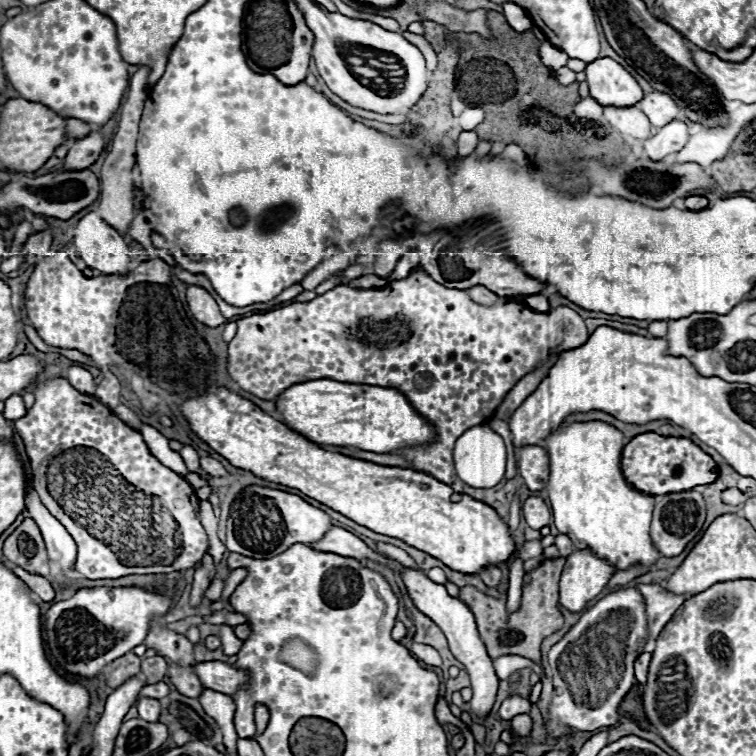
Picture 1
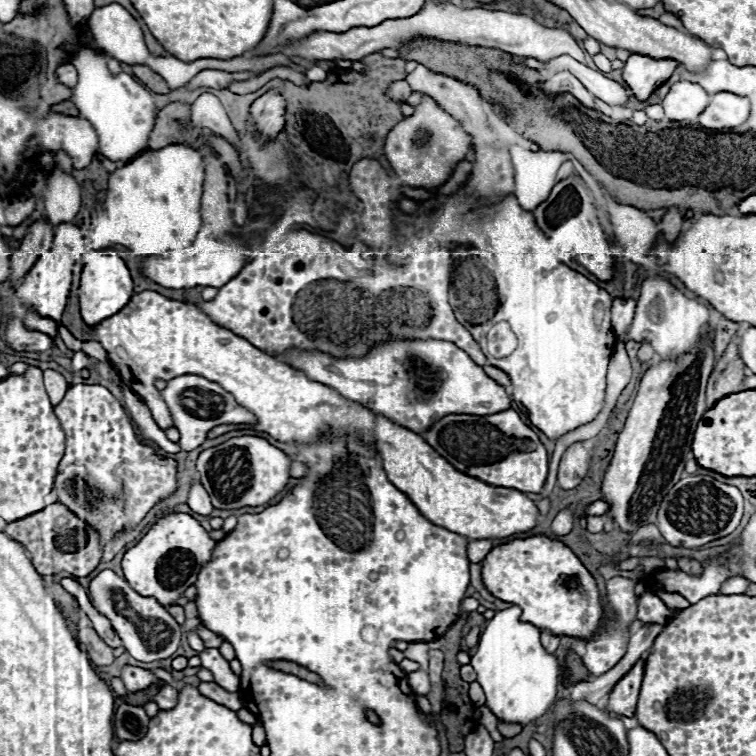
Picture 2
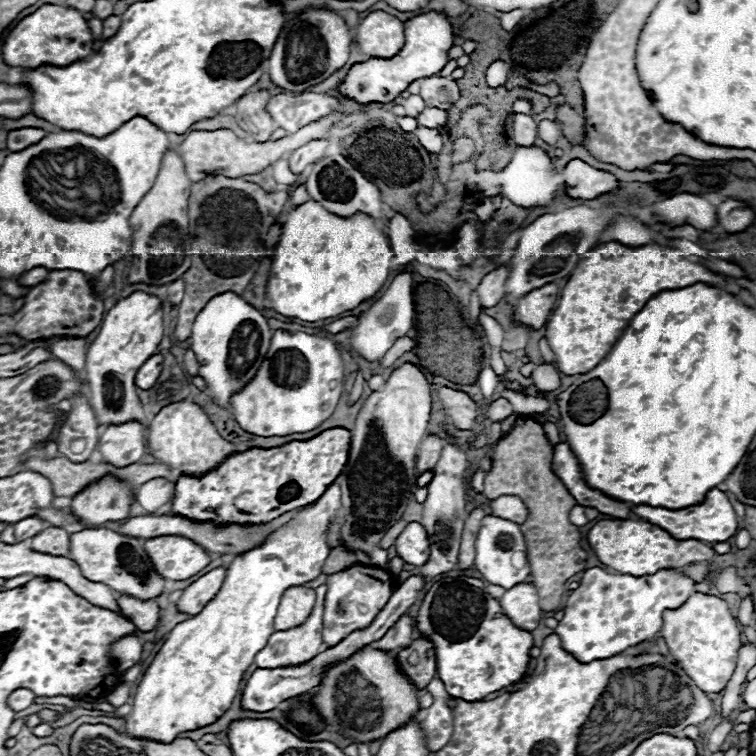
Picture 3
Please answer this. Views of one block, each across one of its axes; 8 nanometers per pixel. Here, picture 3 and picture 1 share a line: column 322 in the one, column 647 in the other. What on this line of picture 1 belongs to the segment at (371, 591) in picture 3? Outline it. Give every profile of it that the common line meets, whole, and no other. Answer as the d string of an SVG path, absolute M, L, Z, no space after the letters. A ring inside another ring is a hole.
M622 588L586 610L570 632L550 648L554 696L550 704L548 734L562 736L564 726L576 730L612 728L618 722L618 704L634 686L634 660L648 640L644 596L636 588Z

